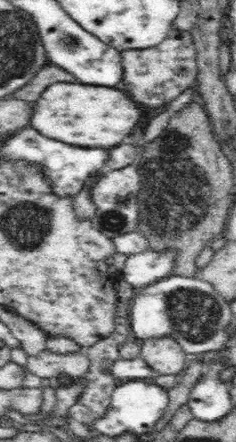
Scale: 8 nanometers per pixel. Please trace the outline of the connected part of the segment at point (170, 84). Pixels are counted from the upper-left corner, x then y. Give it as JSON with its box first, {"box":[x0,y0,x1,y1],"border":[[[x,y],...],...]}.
{"box":[121,29,198,107],"border":[[[173,29],[159,45],[147,50],[121,51],[123,57],[123,85],[129,91],[133,101],[139,101],[149,107],[167,105],[179,97],[185,89],[195,83],[197,79],[198,64],[192,35],[188,31]]]}

